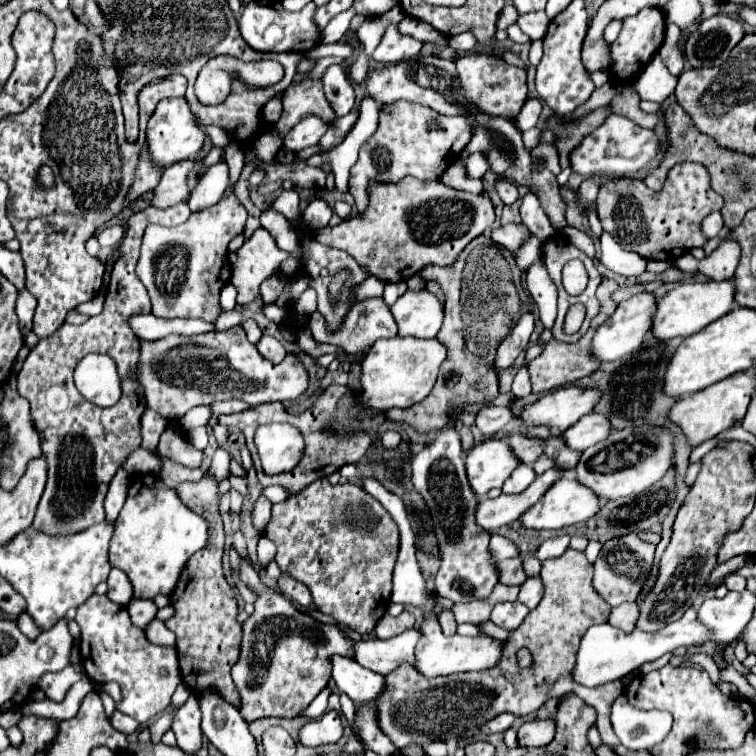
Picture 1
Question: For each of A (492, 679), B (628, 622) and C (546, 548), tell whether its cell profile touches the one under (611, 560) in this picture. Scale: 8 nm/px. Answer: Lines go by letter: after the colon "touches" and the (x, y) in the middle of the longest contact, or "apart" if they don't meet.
A: touches (596, 590)
B: touches (625, 601)
C: apart

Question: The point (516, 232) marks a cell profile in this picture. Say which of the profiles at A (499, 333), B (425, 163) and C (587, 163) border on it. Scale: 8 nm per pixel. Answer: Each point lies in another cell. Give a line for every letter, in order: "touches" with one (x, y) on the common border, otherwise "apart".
A: touches (498, 243)
B: apart
C: apart

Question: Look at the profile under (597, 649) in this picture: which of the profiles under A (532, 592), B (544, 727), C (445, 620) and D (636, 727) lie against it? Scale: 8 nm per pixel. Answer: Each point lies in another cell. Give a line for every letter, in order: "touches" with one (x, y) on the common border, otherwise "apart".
A: apart
B: apart
C: apart
D: apart

